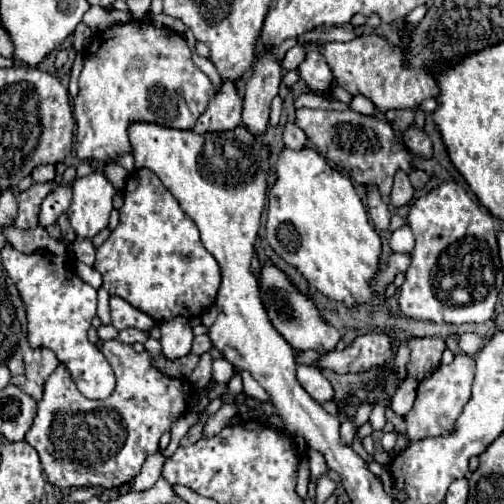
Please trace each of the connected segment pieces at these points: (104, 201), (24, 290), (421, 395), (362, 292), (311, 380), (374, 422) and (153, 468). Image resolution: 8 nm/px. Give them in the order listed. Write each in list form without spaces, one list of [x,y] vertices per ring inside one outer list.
[[[93,172],[79,178],[73,184],[73,202],[67,210],[71,228],[77,238],[91,240],[109,224],[109,212],[113,208],[113,184],[101,172]]]
[[[13,246],[1,250],[1,266],[21,292],[27,310],[29,342],[35,348],[49,348],[59,362],[67,366],[77,388],[87,398],[103,400],[115,388],[115,374],[101,354],[101,350],[87,340],[87,330],[97,314],[97,290],[83,282],[75,270],[73,260],[55,254],[23,254]]]
[[[457,354],[451,364],[441,364],[433,370],[427,378],[419,382],[417,400],[409,414],[405,416],[407,422],[407,436],[409,440],[423,440],[429,436],[447,436],[453,432],[455,422],[463,410],[463,406],[471,398],[471,384],[475,376],[475,360],[467,354]]]
[[[285,148],[277,162],[277,182],[269,190],[267,230],[269,246],[291,266],[295,266],[319,292],[347,308],[369,304],[373,300],[371,282],[379,272],[381,238],[367,218],[367,210],[357,196],[349,176],[331,168],[315,150],[289,150]]]
[[[299,366],[297,368],[297,380],[311,394],[311,398],[315,398],[317,402],[333,400],[333,386],[321,374],[319,368],[315,368],[315,366]]]
[[[387,398],[387,400],[381,400],[381,402],[373,408],[373,414],[371,414],[371,418],[369,418],[373,430],[381,430],[381,428],[385,426],[385,416],[383,416],[383,412],[385,412],[385,406],[387,406],[387,404],[389,404],[389,398]]]
[[[155,452],[151,458],[147,458],[147,462],[143,464],[143,470],[139,474],[139,478],[135,478],[135,482],[131,482],[131,488],[133,490],[149,490],[157,478],[161,476],[161,466],[163,466],[165,458],[161,452]]]

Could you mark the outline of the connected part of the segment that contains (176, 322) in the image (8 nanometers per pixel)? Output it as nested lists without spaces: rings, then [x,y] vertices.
[[[175,316],[161,324],[161,346],[165,358],[175,360],[189,354],[191,342],[193,342],[193,330],[185,316]]]

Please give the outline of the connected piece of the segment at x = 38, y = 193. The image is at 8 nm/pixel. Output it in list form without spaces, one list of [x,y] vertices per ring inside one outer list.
[[[49,182],[49,184],[33,184],[29,190],[19,194],[19,216],[15,220],[15,228],[27,230],[27,228],[37,226],[37,216],[39,216],[41,202],[53,188],[55,188],[53,182]]]

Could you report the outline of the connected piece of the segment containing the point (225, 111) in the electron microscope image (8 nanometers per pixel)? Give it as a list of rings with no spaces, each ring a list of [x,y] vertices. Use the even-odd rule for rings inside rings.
[[[225,82],[221,86],[221,92],[213,96],[207,110],[199,116],[193,132],[205,134],[205,132],[223,132],[233,130],[241,124],[241,108],[243,100],[239,98],[235,86],[231,82]]]

